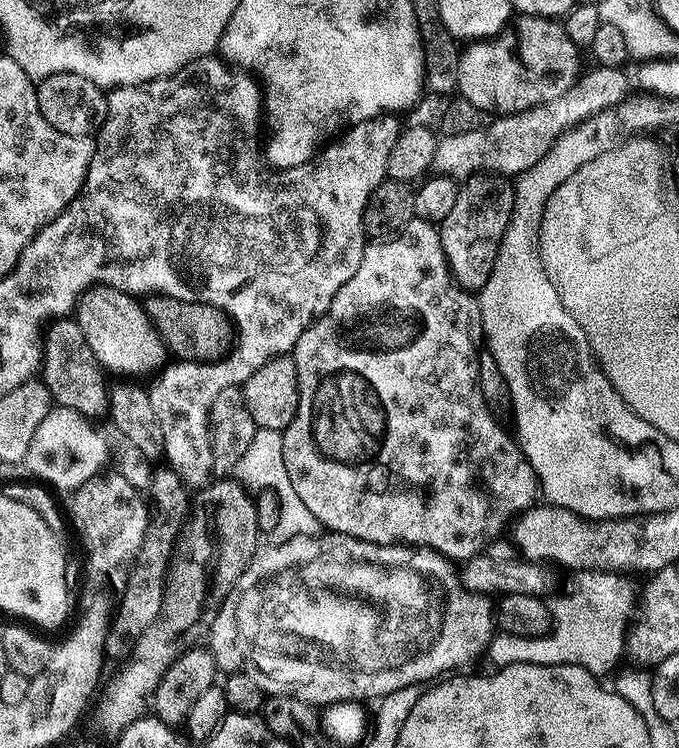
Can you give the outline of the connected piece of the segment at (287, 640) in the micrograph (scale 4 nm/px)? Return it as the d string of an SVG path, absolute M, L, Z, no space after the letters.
M329 531L314 536L290 538L282 545L269 543L265 547L261 547L252 557L252 561L222 602L212 623L210 651L221 673L245 672L247 676L254 678L254 682L258 682L258 686L268 696L287 696L296 702L301 700L304 704L320 704L319 706L337 704L343 700L375 701L406 686L427 685L445 674L463 669L460 667L470 663L475 656L483 657L487 653L488 644L494 635L493 601L481 592L472 592L465 588L464 583L460 581L460 572L452 569L455 568L453 561L433 548L371 544L341 532Z

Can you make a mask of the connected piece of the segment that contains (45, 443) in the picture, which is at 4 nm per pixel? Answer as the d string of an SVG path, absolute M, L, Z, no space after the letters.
M53 407L46 418L38 422L38 430L34 430L34 438L30 438L30 450L22 461L23 467L28 467L36 475L33 477L37 481L53 489L71 490L78 487L91 476L97 475L108 460L108 444L103 434L92 424L95 423L89 417L74 410Z

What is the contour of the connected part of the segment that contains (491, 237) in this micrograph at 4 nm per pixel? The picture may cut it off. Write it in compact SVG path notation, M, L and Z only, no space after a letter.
M477 174L460 184L458 198L450 214L439 221L438 231L452 279L461 288L479 290L486 286L486 278L490 278L490 270L494 270L494 258L498 258L498 246L502 246L502 234L506 234L513 210L514 184L511 179L499 174Z

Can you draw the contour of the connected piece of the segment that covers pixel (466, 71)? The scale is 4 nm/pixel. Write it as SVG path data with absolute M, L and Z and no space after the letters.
M520 14L497 36L469 43L461 51L457 89L463 99L474 102L483 112L513 116L516 112L550 102L550 98L558 98L558 94L566 94L582 72L580 52L578 45L566 34L563 23L547 16Z

